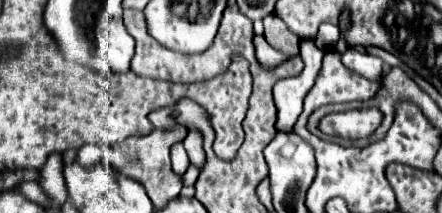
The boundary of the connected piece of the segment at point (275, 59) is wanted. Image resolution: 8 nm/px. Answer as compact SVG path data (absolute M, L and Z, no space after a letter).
M256 36L256 38L254 38L254 46L256 46L256 58L260 60L262 66L274 68L274 66L278 66L278 64L282 64L282 62L288 60L288 56L280 54L278 50L274 50L274 48L266 42L264 36Z

